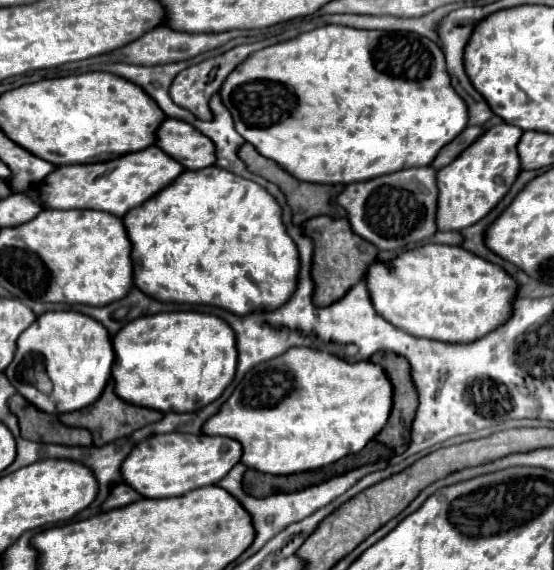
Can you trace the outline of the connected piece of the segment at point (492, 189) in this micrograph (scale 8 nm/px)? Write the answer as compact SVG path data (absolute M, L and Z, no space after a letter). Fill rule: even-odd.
M498 123L484 131L480 139L472 143L450 167L442 167L442 171L436 173L436 185L438 185L438 209L436 209L436 223L438 231L460 231L464 227L474 225L480 221L512 187L520 173L520 159L516 145L522 137L522 129Z

